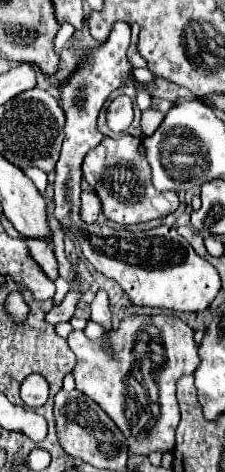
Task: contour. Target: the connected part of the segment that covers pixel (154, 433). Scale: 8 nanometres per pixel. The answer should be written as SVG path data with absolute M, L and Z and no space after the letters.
M131 315L125 317L119 325L117 331L111 331L107 335L111 339L115 357L109 357L101 343L105 337L99 341L89 341L83 331L73 331L69 335L69 347L75 353L77 361L73 367L73 377L77 391L85 393L89 399L93 399L121 429L129 443L129 453L131 455L149 455L151 451L161 451L169 453L175 447L175 429L179 423L179 405L175 397L175 383L179 377L189 375L197 369L199 365L199 355L197 355L197 343L193 341L193 329L185 325L181 319L173 321L163 315L147 317L147 315Z

